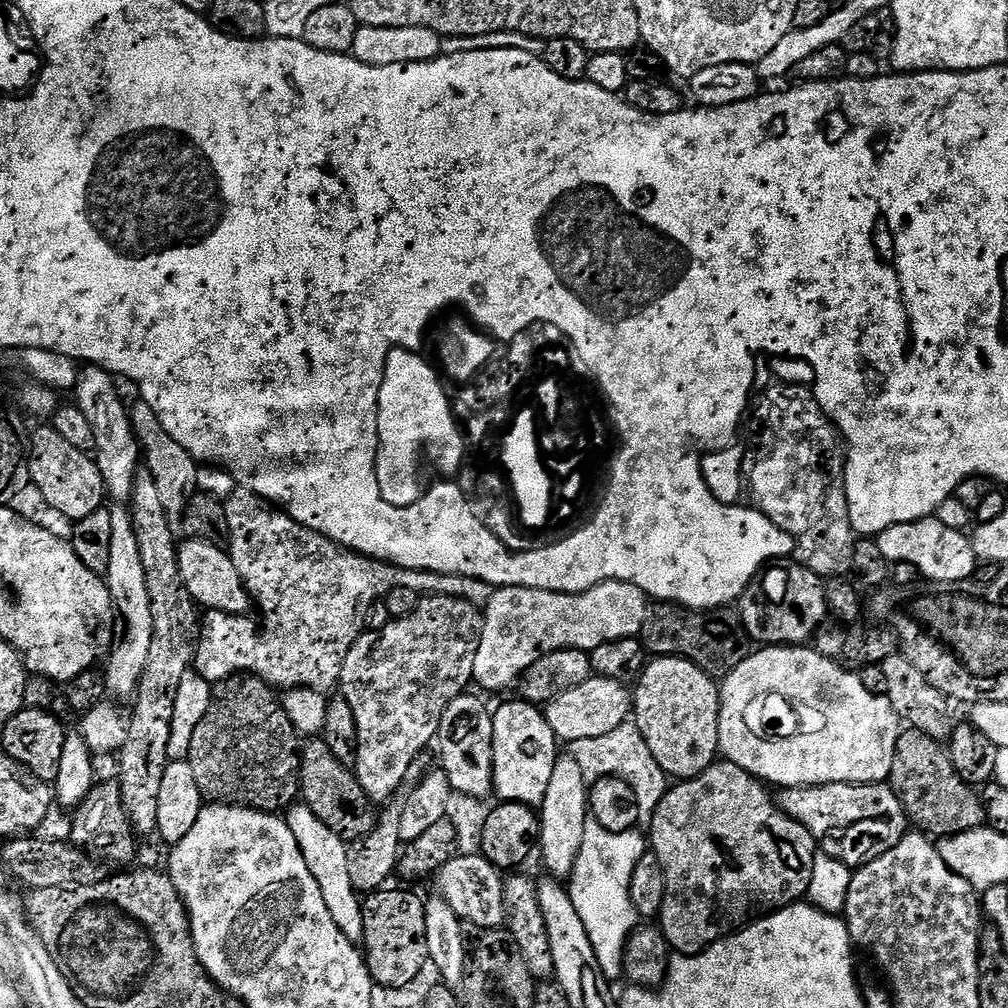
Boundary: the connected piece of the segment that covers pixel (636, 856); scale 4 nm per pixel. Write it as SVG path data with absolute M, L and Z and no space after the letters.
M590 818L586 822L586 834L582 834L578 862L567 885L574 910L578 910L578 918L582 918L586 934L590 934L590 946L598 954L598 966L602 966L609 982L624 976L624 947L638 927L634 902L630 902L630 878L634 878L634 866L638 866L645 851L645 833L643 836L640 830L611 832Z

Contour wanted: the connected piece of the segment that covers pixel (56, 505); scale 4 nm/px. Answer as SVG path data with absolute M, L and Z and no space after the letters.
M44 426L31 433L28 465L32 471L31 487L37 488L41 498L68 522L86 518L86 514L94 514L94 510L105 507L104 479L95 459L89 453L70 446L70 442L66 442L66 438L52 427Z

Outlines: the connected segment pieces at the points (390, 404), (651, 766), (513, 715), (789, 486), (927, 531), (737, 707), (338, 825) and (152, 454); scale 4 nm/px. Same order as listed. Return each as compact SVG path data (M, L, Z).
M392 348L386 358L384 367L384 381L378 394L378 406L376 407L376 423L374 425L375 439L378 441L376 449L376 477L378 478L378 490L390 506L405 508L414 502L418 502L420 488L415 482L417 469L417 456L419 447L425 442L430 442L438 453L438 462L445 471L452 472L460 460L460 441L457 440L455 428L448 417L448 409L445 408L444 397L436 380L424 364L420 363L420 355L405 348Z
M635 722L618 726L618 730L610 730L610 734L602 734L599 738L582 738L570 744L570 755L582 770L585 780L591 782L607 776L622 778L638 794L638 806L643 819L650 822L654 818L654 810L658 810L658 802L668 792L670 777L658 766L654 754L650 754L650 746L646 746L646 738L642 738L642 730L638 730Z
M515 698L509 704L492 712L494 722L494 785L495 795L501 801L513 804L539 806L546 798L546 786L550 786L550 774L558 759L558 741L550 730L547 715L537 705L523 698Z
M778 356L775 357L772 364L774 375L772 376L772 384L766 380L762 382L762 386L756 380L752 383L752 394L750 397L750 403L746 413L746 419L752 423L752 426L742 426L742 431L739 433L738 439L735 441L738 445L738 472L736 472L736 482L738 482L738 494L736 494L736 500L732 502L730 511L735 514L750 514L750 518L762 518L769 522L771 528L777 528L779 533L785 533L787 536L795 541L801 536L808 535L817 527L816 524L824 516L824 507L828 504L828 499L831 496L839 497L841 495L844 478L846 474L846 466L848 464L848 455L850 454L850 446L844 441L843 436L837 434L834 431L834 425L832 419L826 414L825 399L820 395L818 386L818 372L813 368L809 368L807 364L795 360L793 356Z
M934 518L890 526L890 530L882 530L875 541L878 550L882 550L882 558L886 558L889 565L910 563L928 582L957 584L960 580L972 580L972 571L978 567L971 539L963 532L950 530L950 526L942 526L942 522Z
M764 646L759 650L753 651L751 656L747 656L745 660L741 660L738 667L733 668L729 676L723 677L722 683L719 685L720 689L720 717L718 718L718 738L720 739L720 752L723 759L729 760L732 764L742 766L742 770L746 770L752 776L757 776L758 779L767 782L769 785L780 784L781 789L786 788L802 788L814 784L878 784L888 780L888 775L892 769L894 762L894 750L896 743L902 731L902 718L894 710L894 706L890 706L887 696L879 696L878 694L870 694L870 690L866 690L866 686L862 686L859 675L855 671L849 670L843 663L831 660L828 656L823 656L820 652L815 652L812 646Z
M312 738L303 745L300 754L300 796L334 834L338 834L345 842L351 842L370 834L374 830L378 819L374 802L362 790L362 786L356 780L355 771L347 768L334 754L330 754L330 746L326 746L323 738Z
M137 399L130 408L132 417L132 429L140 443L143 463L146 470L154 478L158 486L158 495L162 497L162 506L166 510L168 519L173 522L180 522L187 510L188 503L197 491L196 470L198 462L170 434L166 434L166 429L162 427L162 422L158 422L158 414L150 410L150 406L145 400Z

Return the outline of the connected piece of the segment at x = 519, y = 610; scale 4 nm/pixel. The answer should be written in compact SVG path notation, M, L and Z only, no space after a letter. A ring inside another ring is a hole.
M604 580L590 590L574 594L510 586L496 588L490 602L482 611L484 625L480 631L478 654L474 654L472 678L488 692L504 692L511 684L513 687L524 672L530 670L540 658L546 654L554 654L554 650L573 648L590 654L598 646L602 646L602 642L639 637L644 631L644 623L648 621L650 600L641 588L621 580Z

